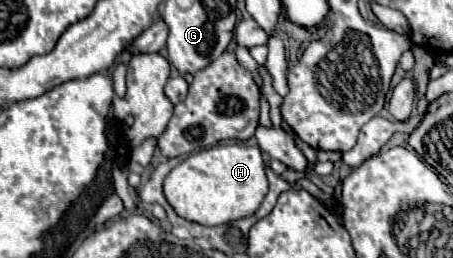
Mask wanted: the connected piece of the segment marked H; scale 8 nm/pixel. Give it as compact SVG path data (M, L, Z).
M237 142L217 144L187 156L169 172L163 188L165 198L181 218L203 226L219 226L255 214L269 190L261 150Z

